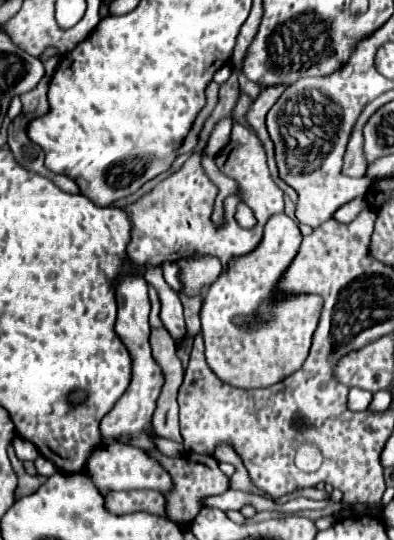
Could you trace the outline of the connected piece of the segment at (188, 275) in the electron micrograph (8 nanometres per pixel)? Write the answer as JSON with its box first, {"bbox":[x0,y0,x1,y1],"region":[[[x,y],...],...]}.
{"bbox":[179,258,221,296],"region":[[[187,258],[179,262],[179,268],[183,292],[189,296],[201,294],[209,282],[215,282],[217,274],[221,274],[221,262],[217,262],[217,258]]]}

